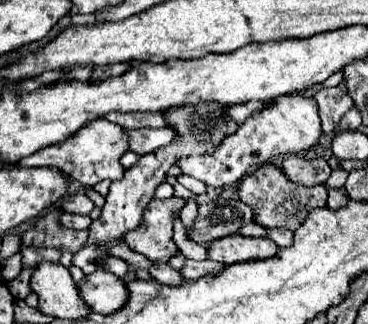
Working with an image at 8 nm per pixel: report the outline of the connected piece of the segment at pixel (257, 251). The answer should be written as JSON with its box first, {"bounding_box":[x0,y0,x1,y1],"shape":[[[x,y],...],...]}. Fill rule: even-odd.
{"bounding_box":[207,234,277,266],"shape":[[[241,234],[221,238],[211,242],[207,248],[207,256],[213,262],[221,262],[225,266],[247,260],[263,260],[271,258],[277,252],[277,246],[269,238],[245,238]]]}

